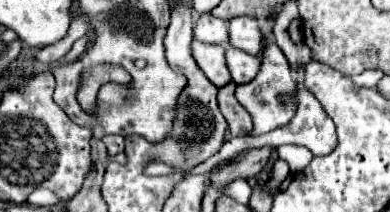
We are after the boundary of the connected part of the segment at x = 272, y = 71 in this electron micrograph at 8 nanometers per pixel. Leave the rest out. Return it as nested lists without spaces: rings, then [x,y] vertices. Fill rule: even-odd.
[[[265,37],[265,47],[263,47],[263,53],[261,53],[261,67],[259,67],[257,77],[253,81],[245,83],[245,85],[237,85],[235,97],[253,117],[255,127],[253,127],[251,135],[269,133],[277,127],[283,127],[285,123],[289,123],[293,119],[293,115],[297,111],[295,79],[291,75],[291,69],[289,69],[289,63],[287,63],[283,51],[277,47],[275,41],[271,41],[271,37]],[[277,97],[281,97],[281,99],[277,99]]]

